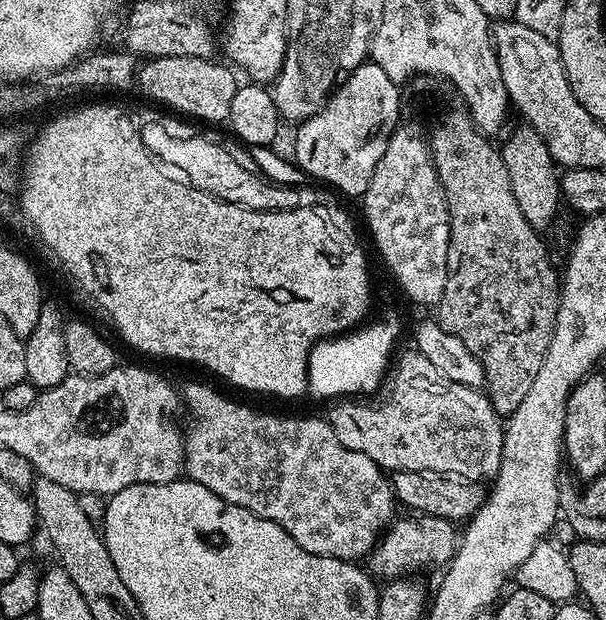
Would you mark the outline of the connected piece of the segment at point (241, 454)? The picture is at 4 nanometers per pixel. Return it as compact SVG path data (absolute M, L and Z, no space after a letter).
M205 382L187 383L185 394L183 390L183 406L184 402L186 408L189 409L190 416L193 417L193 423L189 426L189 434L187 430L187 437L183 442L185 446L183 470L188 481L203 484L203 488L215 492L215 496L219 496L239 508L247 508L251 512L255 512L255 516L279 524L279 528L286 530L291 536L291 540L295 540L295 544L299 544L299 548L311 552L315 556L342 558L344 562L362 560L361 558L368 559L378 548L378 543L382 541L386 531L394 525L395 519L398 517L396 514L397 508L399 509L399 501L396 491L393 490L390 475L382 470L379 464L375 464L375 460L371 460L371 456L363 456L363 452L355 452L342 444L339 436L335 436L335 432L324 417L292 418L289 414L268 414L267 411L256 410L255 407L248 406L245 402L232 402L227 395L220 394L215 387L208 386Z

